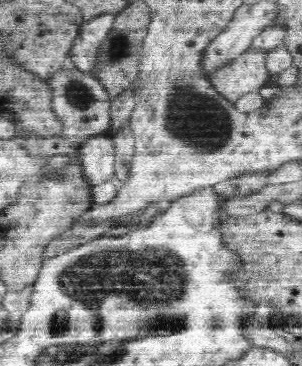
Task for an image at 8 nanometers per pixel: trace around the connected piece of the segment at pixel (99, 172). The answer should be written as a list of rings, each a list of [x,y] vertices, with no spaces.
[[[111,132],[91,135],[78,145],[78,158],[91,187],[114,178],[115,153]]]

